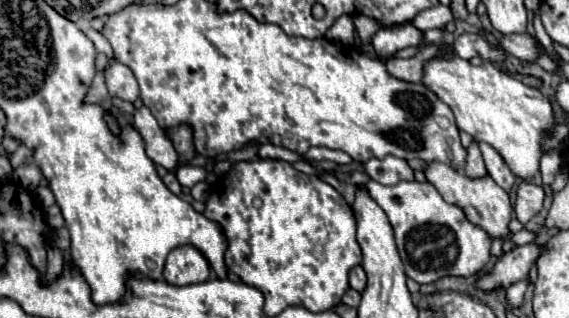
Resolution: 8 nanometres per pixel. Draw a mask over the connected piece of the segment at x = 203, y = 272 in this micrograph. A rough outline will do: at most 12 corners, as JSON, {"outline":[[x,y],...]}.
{"outline":[[176,247],[166,257],[164,281],[192,285],[210,279],[204,255]]}

